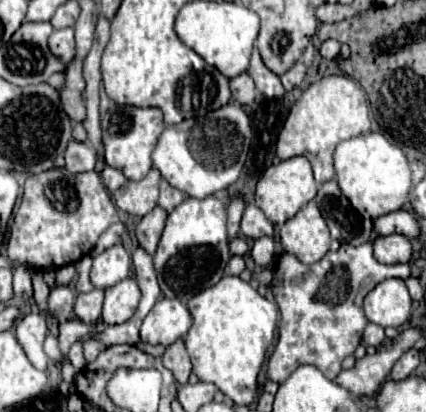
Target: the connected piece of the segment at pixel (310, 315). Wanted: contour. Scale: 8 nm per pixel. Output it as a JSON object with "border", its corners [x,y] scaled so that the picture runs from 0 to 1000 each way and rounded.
{"border":[[[803,592],[793,612],[770,612],[751,636],[709,641],[676,612],[648,621],[638,709],[657,748],[653,830],[629,874],[624,913],[638,927],[667,927],[700,888],[732,883],[765,917],[784,922],[803,898],[803,874],[831,859],[864,786],[850,733],[854,718],[906,675],[962,670],[958,641],[892,641],[873,621],[869,592]]]}

